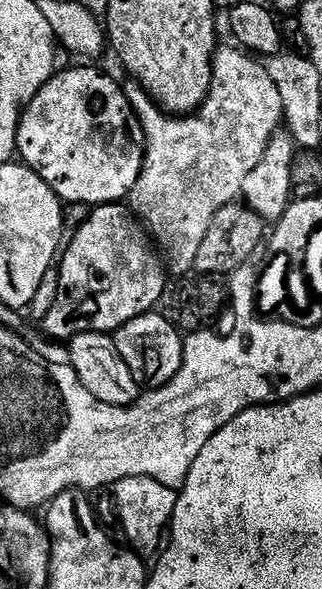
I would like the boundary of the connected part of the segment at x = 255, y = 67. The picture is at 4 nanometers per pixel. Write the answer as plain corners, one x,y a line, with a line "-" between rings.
220,47
216,51
211,63
211,89
203,105
199,107
198,112
193,112
190,116
173,116
164,112
155,103
155,99
139,84
131,82
125,88
127,101
131,104
131,109
135,112
137,119
141,122
143,143
145,145
143,150
143,169
131,191
129,208
141,221
144,229
149,233
150,239
157,245
157,248
157,243
159,243
160,249
158,248
158,251
161,253
170,275
175,278
186,277
194,269
197,250
201,250
201,242
205,242
205,233
209,230
209,222
213,222
213,218
217,214
217,210
221,210
221,206
234,204
240,199
245,178
249,178
249,174
253,171
253,166
257,166
257,162
261,162
261,154
265,154
269,142
275,136
276,132
280,131
281,125
284,123
281,93
277,90
277,85
273,83
273,78
269,78
269,70
265,70
263,63
256,59
254,55
248,54
238,47
230,47

